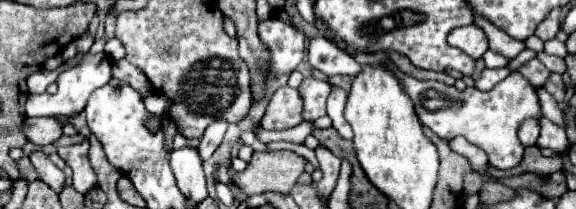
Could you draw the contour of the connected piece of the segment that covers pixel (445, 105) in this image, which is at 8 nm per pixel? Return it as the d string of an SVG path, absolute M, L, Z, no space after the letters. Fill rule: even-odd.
M384 52L358 53L353 57L359 64L370 64L370 66L380 64L380 66L386 66L388 70L396 72L396 78L400 80L404 92L410 96L414 110L424 126L428 126L436 136L440 136L444 140L464 136L470 144L482 148L488 154L488 162L498 170L510 170L516 164L520 164L520 160L522 160L524 146L520 144L520 140L516 136L518 126L526 118L536 118L536 120L542 118L538 94L528 84L528 80L524 80L524 76L520 76L520 72L512 72L512 76L508 76L506 80L502 80L488 92L482 92L476 86L470 86L460 92L454 86L448 86L444 82L436 82L436 80L422 82L422 80L416 80L416 78L400 72L396 68L396 64Z

